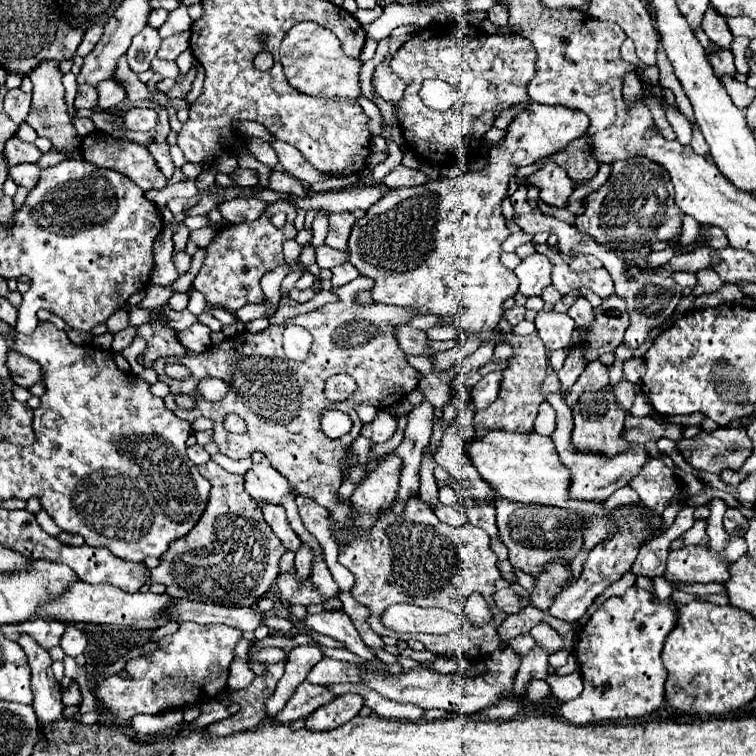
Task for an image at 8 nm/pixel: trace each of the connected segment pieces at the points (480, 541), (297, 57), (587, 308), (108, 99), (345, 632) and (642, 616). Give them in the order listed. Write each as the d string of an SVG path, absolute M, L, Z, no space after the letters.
M410 497L404 503L404 511L396 515L390 507L380 513L370 531L362 537L354 537L352 543L340 547L338 563L342 563L354 575L354 587L350 595L370 607L370 627L378 635L392 635L394 631L382 625L382 613L394 603L414 603L418 607L440 607L456 613L468 623L464 615L464 603L468 595L480 591L488 607L496 611L492 595L494 581L500 579L496 567L498 557L490 549L490 537L484 529L464 523L452 527L442 523L430 505L420 497Z
M296 23L280 45L280 63L284 67L284 75L288 83L300 93L314 97L360 97L360 81L358 73L362 67L360 59L352 59L344 55L340 41L336 35L318 23Z
M580 297L580 299L576 299L576 303L568 309L568 315L576 321L576 325L580 325L580 327L586 327L586 325L590 325L592 321L594 321L594 317L592 317L592 305L584 299L584 297Z
M112 79L100 83L100 87L96 87L96 91L98 91L98 107L102 111L116 107L120 101L126 99L126 91L120 85L116 85Z
M322 611L322 613L316 613L316 615L306 615L302 619L302 623L306 627L310 627L312 631L318 631L318 633L324 633L336 641L342 641L346 645L348 651L356 653L358 657L362 659L372 659L372 651L362 643L358 631L354 629L350 617L344 613L344 611Z
M634 585L624 595L610 597L578 633L574 653L582 671L584 691L576 699L562 703L560 711L566 721L588 725L638 719L662 705L666 667L660 653L666 635L676 625L676 607L656 605L652 599L652 593Z

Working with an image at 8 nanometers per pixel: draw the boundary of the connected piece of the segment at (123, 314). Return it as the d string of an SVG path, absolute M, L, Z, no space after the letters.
M118 311L118 313L114 313L114 315L106 321L106 325L108 325L108 333L116 335L118 331L122 331L122 329L128 325L128 311Z

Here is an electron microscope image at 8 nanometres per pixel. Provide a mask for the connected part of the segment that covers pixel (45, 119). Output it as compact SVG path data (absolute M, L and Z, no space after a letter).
M44 61L42 65L38 65L32 75L30 75L30 81L34 83L34 89L32 89L32 109L28 113L28 119L26 123L40 135L40 137L48 137L52 141L52 145L56 149L68 149L70 153L76 151L76 129L66 113L66 103L64 103L64 87L62 87L62 75L60 75L60 69L58 69L58 63L50 63L50 61Z

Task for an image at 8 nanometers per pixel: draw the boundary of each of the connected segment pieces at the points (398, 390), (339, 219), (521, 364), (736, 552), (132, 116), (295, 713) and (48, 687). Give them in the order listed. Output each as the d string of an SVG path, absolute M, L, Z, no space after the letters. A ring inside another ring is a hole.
M356 277L354 281L346 283L344 287L338 287L334 289L334 295L338 297L334 303L326 303L324 307L316 309L316 311L310 311L306 315L298 315L294 317L294 323L308 329L310 335L312 335L312 347L310 347L310 353L308 353L308 359L302 361L302 363L294 363L290 359L284 357L284 351L282 351L282 333L286 329L286 323L290 321L284 321L280 325L270 325L268 329L264 329L262 333L240 333L236 337L226 337L220 345L212 345L208 347L204 353L200 355L184 355L184 357L164 357L164 359L156 359L156 363L152 365L156 375L158 375L158 381L164 379L164 365L166 363L182 363L186 365L188 369L192 369L192 377L186 379L186 381L166 381L168 387L170 387L170 395L164 397L164 403L168 409L172 409L172 413L180 419L188 419L186 415L194 415L194 419L198 417L210 417L216 421L216 445L220 447L220 453L224 453L226 457L232 457L232 459L244 459L244 457L250 457L250 453L254 453L256 449L260 453L264 453L272 467L278 469L290 483L292 487L300 493L300 495L306 495L306 497L312 497L316 503L320 503L322 507L330 509L332 511L332 517L338 525L346 525L346 527L354 527L352 519L354 519L354 509L352 509L352 503L350 501L340 501L338 499L338 493L336 489L340 487L342 483L342 477L344 477L344 469L356 465L356 459L354 455L350 455L350 447L352 447L352 441L360 435L360 419L356 415L356 407L366 403L366 405L384 405L384 407L390 407L394 401L400 401L402 397L406 397L416 385L418 385L418 377L416 377L416 369L406 361L406 355L402 353L402 349L398 347L396 339L394 339L394 327L400 325L400 323L408 323L408 319L416 317L418 313L414 311L406 311L402 307L394 307L394 305L382 305L382 303L374 303L374 305L360 305L356 301L356 293L358 291L370 291L372 289L372 279L368 277ZM334 373L348 373L350 377L354 377L354 381L358 383L358 391L344 403L340 405L330 405L324 397L324 383L330 375ZM206 377L216 377L216 379L222 379L224 383L228 383L228 393L226 393L226 399L224 401L218 401L218 403L204 403L204 399L198 395L198 381L206 379ZM176 393L188 393L188 395L196 395L200 397L198 401L198 407L194 411L182 411L176 403L174 403L174 395ZM326 409L338 409L338 411L344 411L350 415L352 419L352 431L346 433L344 437L340 439L330 439L324 435L322 427L320 427L320 417ZM228 413L236 413L238 417L242 417L246 421L246 431L236 435L236 433L230 433L222 427L222 421Z
M350 211L332 213L332 215L329 216L329 231L324 243L326 243L328 247L334 247L334 249L338 249L338 251L344 251L354 221L356 221L356 219L354 219L354 215L352 215Z
M508 333L506 339L514 347L514 357L508 363L508 367L504 369L504 379L500 383L498 399L490 407L486 407L474 415L476 435L484 435L484 431L492 431L492 429L512 431L512 433L530 433L534 429L538 405L544 401L544 397L540 393L540 385L542 385L542 381L546 377L546 369L548 369L544 343L540 343L538 335L518 337L518 335Z
M712 499L708 503L708 509L712 511L712 515L708 517L708 529L706 529L708 535L710 535L710 545L708 547L684 547L684 549L670 551L670 555L668 555L666 577L674 583L676 589L678 589L680 583L710 583L710 581L724 583L724 581L728 581L730 563L746 553L746 541L728 535L724 525L722 525L722 515L728 509L724 505L724 501L722 499Z
M128 109L122 115L124 125L130 131L150 131L158 123L158 115L154 109Z
M304 681L296 689L296 695L292 695L292 699L288 699L288 703L284 705L284 711L280 711L280 715L276 715L276 721L292 723L296 719L308 717L310 713L314 713L318 707L326 705L332 699L334 699L334 695L324 685L312 685L312 683Z
M20 635L16 643L24 649L30 669L32 669L32 693L34 701L32 707L36 717L42 721L42 727L52 725L54 721L62 719L62 691L60 683L52 673L52 659L46 649L42 649L30 635Z

